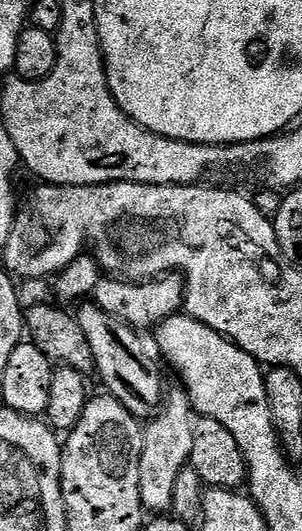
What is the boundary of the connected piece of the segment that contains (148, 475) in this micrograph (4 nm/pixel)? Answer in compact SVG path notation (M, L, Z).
M182 389L171 391L167 392L162 406L155 412L151 422L144 427L144 444L142 445L142 461L138 465L138 481L144 509L148 513L171 512L174 501L174 481L178 481L178 473L182 473L182 469L189 466L194 449L196 429L188 394Z

